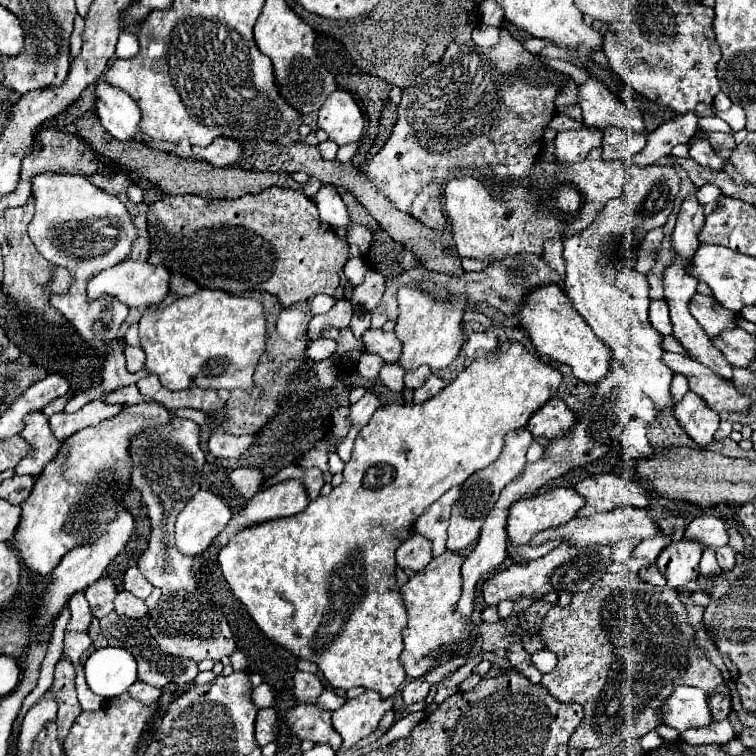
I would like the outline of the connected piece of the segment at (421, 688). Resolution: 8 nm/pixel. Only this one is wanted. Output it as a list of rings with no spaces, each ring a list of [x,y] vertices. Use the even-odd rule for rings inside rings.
[[[411,680],[405,688],[403,688],[403,702],[409,706],[409,704],[415,704],[419,700],[423,700],[431,690],[431,684],[429,682],[423,682],[423,680]]]

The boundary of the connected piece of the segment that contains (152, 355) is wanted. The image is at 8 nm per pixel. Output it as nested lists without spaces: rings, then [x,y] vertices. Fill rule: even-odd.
[[[203,288],[189,298],[177,298],[169,306],[145,308],[139,338],[147,354],[145,370],[157,374],[167,390],[187,390],[189,386],[251,390],[255,366],[265,350],[265,314],[253,298]]]

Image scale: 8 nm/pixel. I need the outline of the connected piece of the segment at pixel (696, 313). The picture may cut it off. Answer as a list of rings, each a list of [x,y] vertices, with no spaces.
[[[695,294],[689,302],[689,310],[693,314],[693,318],[701,324],[701,328],[705,330],[705,334],[709,338],[717,338],[721,332],[725,330],[733,330],[737,328],[737,320],[741,318],[739,312],[733,310],[725,310],[715,298],[705,296],[705,294]]]

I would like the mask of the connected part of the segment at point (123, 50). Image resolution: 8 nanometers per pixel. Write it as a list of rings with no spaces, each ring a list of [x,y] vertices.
[[[123,32],[123,34],[119,36],[115,56],[117,56],[117,58],[133,58],[137,52],[139,52],[137,36],[135,36],[135,34],[129,34],[129,32]]]

